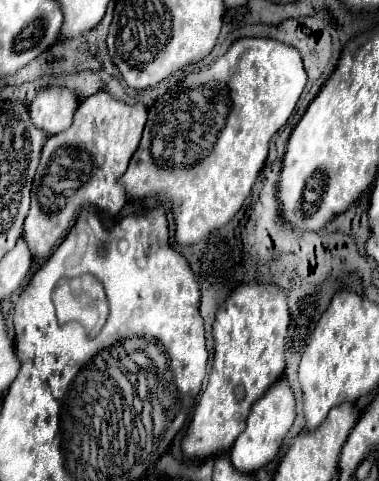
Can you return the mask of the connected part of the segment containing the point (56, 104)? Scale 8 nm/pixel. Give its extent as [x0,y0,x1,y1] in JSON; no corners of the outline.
[30,88,78,136]

